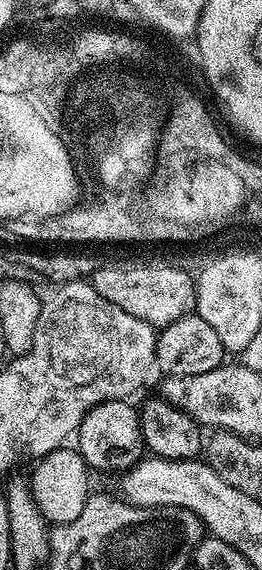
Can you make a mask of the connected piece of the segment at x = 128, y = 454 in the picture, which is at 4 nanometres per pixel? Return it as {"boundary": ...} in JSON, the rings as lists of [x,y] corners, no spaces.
{"boundary":[[[105,400],[96,405],[92,410],[88,410],[88,414],[84,414],[84,418],[80,422],[76,433],[76,452],[77,455],[85,462],[87,469],[98,472],[115,472],[121,474],[126,469],[137,464],[144,456],[144,445],[142,442],[142,427],[140,426],[140,418],[138,417],[139,409],[133,408],[130,400]]]}

